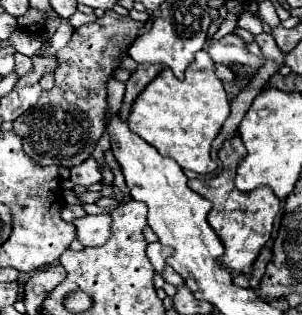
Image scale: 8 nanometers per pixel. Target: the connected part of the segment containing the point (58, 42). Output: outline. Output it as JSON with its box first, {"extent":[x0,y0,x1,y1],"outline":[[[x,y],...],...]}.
{"extent":[44,19,74,55],"outline":[[[62,19],[60,27],[58,27],[58,29],[56,29],[56,33],[52,35],[52,45],[50,45],[50,49],[46,49],[46,51],[44,51],[44,55],[50,55],[50,53],[60,51],[60,49],[70,41],[72,31],[74,31],[74,27],[72,27],[66,19]]]}

